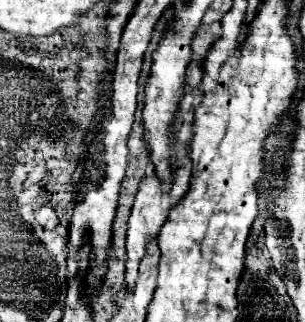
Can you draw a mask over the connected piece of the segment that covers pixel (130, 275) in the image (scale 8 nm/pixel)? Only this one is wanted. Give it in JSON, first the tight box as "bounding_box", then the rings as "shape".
{"bounding_box":[125,173,173,287],"shape":[[[149,173],[143,181],[141,181],[141,187],[139,187],[139,193],[137,193],[137,199],[135,199],[135,205],[131,209],[131,217],[129,217],[129,227],[127,227],[127,261],[125,261],[125,283],[127,287],[135,287],[135,279],[137,279],[137,269],[139,269],[139,263],[143,259],[143,255],[147,253],[147,243],[149,239],[155,239],[161,225],[165,223],[167,219],[167,213],[169,209],[173,207],[171,203],[171,185],[165,187],[165,191],[161,191],[161,187],[157,187],[157,179],[153,179],[153,175]]]}

